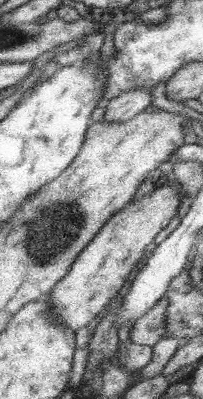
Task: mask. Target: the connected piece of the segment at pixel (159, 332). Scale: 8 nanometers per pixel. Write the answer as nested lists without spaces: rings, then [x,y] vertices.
[[[162,297],[159,303],[150,309],[143,317],[134,322],[130,330],[128,341],[139,345],[146,345],[150,349],[165,335],[165,314],[169,302]]]

